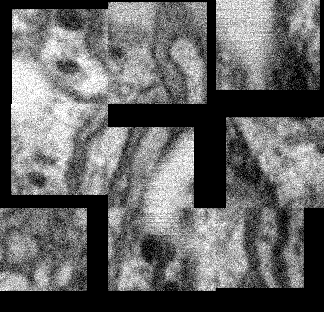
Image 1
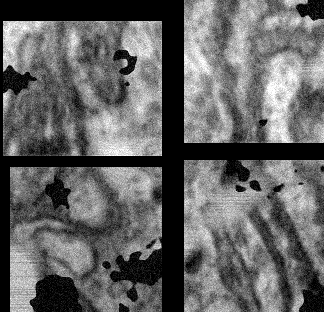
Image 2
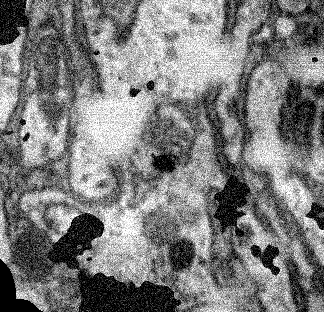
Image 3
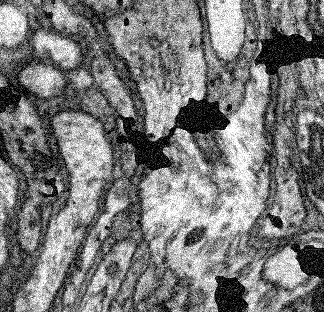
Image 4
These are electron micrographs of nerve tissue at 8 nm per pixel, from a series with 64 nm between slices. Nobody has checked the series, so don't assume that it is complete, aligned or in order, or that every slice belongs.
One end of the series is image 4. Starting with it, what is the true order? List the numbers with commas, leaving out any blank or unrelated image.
4, 2, 3, 1

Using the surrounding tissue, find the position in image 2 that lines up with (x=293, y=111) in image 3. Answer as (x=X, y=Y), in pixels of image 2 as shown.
(x=302, y=103)

